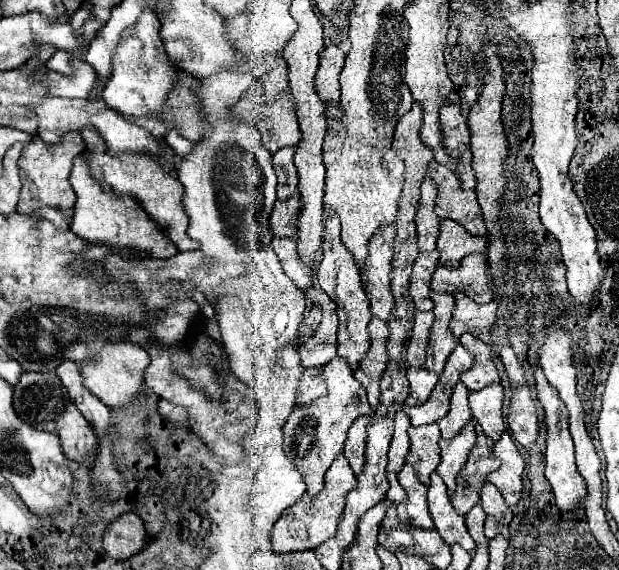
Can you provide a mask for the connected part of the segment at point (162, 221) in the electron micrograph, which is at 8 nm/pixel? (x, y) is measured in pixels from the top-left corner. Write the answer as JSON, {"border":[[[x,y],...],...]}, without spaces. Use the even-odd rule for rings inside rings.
{"border":[[[93,127],[83,129],[82,138],[89,145],[89,153],[95,161],[101,161],[105,169],[105,181],[109,181],[109,187],[115,195],[129,195],[137,201],[137,205],[147,213],[151,221],[155,221],[165,235],[177,245],[179,251],[193,251],[197,249],[197,243],[189,239],[187,235],[187,215],[183,211],[183,185],[179,181],[173,181],[169,173],[161,173],[153,161],[145,161],[145,157],[113,157],[107,153],[105,143]]]}

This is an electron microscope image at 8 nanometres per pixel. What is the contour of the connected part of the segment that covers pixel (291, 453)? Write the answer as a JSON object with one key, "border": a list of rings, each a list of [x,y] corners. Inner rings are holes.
{"border":[[[341,357],[331,359],[323,367],[323,377],[327,383],[327,395],[313,401],[313,405],[301,407],[295,405],[293,413],[289,415],[285,427],[283,427],[283,451],[291,461],[295,463],[297,471],[303,475],[303,481],[307,485],[307,493],[311,497],[317,497],[321,489],[325,487],[325,473],[329,471],[331,463],[337,459],[339,453],[343,453],[347,431],[353,425],[353,421],[361,415],[371,415],[373,409],[367,403],[365,387],[353,377],[353,371]]]}

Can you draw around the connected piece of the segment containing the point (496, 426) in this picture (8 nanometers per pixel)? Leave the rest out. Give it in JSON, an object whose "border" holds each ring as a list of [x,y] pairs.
{"border":[[[499,383],[487,385],[485,389],[469,395],[469,407],[471,407],[473,419],[481,425],[483,433],[493,441],[499,441],[507,429],[503,399],[505,399],[505,389]]]}

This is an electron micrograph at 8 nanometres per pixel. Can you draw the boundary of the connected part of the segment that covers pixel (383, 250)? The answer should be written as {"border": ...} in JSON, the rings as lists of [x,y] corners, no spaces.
{"border":[[[385,227],[381,233],[373,235],[373,241],[369,243],[369,257],[365,261],[365,273],[367,273],[367,289],[371,299],[371,315],[379,317],[383,321],[389,319],[393,309],[393,293],[391,293],[391,259],[393,259],[393,241],[395,241],[397,229]]]}

